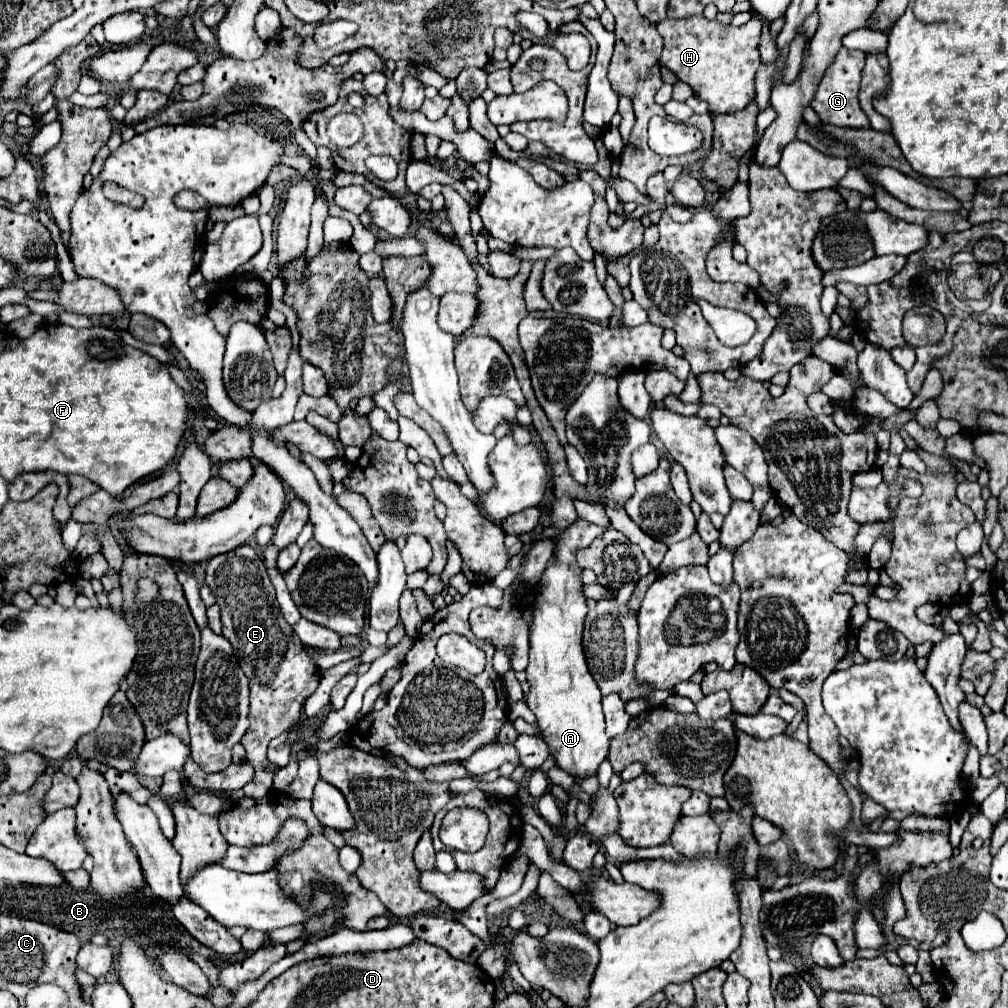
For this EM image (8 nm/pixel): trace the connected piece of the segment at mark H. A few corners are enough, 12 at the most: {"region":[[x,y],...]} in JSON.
{"region":[[666,18],[660,64],[712,114],[754,100],[760,20]]}

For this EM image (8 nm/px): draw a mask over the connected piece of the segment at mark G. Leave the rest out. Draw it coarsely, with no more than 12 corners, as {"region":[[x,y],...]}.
{"region":[[840,48],[810,106],[824,124],[866,128],[866,54]]}

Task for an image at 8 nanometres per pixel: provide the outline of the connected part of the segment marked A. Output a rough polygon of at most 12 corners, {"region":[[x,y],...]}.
{"region":[[576,520],[538,582],[530,692],[542,740],[576,780],[610,750],[582,650],[574,564],[604,526]]}

